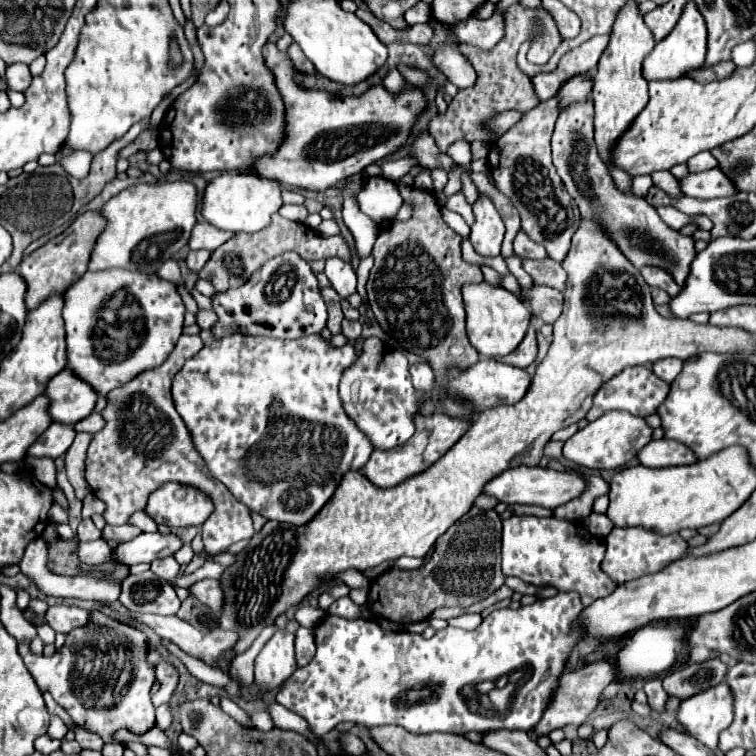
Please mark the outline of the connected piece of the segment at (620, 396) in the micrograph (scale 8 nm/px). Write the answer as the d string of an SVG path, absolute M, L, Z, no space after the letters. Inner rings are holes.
M627 367L623 369L619 375L611 377L609 381L605 381L599 391L593 397L593 407L587 413L587 421L595 421L601 417L601 413L605 411L613 411L613 409L623 409L629 411L637 417L647 417L657 413L659 405L665 401L665 397L669 395L669 383L665 383L663 379L659 379L651 369L647 367Z

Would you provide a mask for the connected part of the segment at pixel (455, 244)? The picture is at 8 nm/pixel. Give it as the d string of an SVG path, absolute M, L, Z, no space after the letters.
M401 181L395 183L399 193L415 203L415 213L405 223L387 221L381 225L377 243L373 247L375 265L367 281L367 299L383 331L397 339L403 349L427 357L435 377L443 379L449 365L469 367L479 361L479 353L473 349L465 333L461 285L483 281L483 273L479 265L463 261L461 235L449 229L441 219L433 193L417 193L413 187L405 187Z

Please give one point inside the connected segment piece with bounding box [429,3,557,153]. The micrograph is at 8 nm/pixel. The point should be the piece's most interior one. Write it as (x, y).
(501, 85)

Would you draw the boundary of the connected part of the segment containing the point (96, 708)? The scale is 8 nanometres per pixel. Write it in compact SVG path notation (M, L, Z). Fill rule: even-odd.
M91 611L89 621L73 629L65 645L51 657L35 655L29 641L19 641L19 653L41 693L51 693L79 727L97 733L105 743L115 741L115 733L121 729L145 735L155 727L155 707L151 703L155 667L147 663L147 651L149 637L145 631L101 611Z

